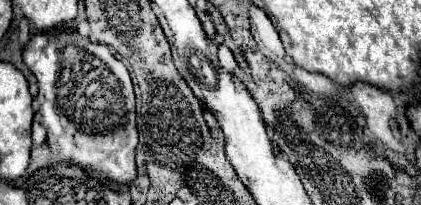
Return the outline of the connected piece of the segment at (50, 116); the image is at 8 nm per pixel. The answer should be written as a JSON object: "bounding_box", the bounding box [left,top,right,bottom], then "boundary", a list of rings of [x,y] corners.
{"bounding_box":[23,29,139,183],"boundary":[[[71,29],[33,35],[23,51],[23,61],[39,83],[37,119],[47,129],[47,145],[53,159],[83,167],[87,173],[99,171],[115,183],[131,183],[137,177],[135,147],[139,133],[135,123],[135,95],[127,67],[113,57],[107,45],[93,45]]]}

